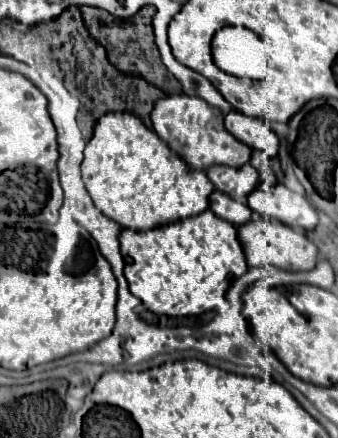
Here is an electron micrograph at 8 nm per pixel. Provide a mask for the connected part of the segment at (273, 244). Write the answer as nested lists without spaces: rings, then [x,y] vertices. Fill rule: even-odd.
[[[263,218],[259,222],[247,222],[245,226],[237,228],[237,236],[241,240],[245,260],[249,266],[275,266],[281,270],[289,272],[299,272],[299,270],[313,270],[317,264],[317,246],[309,242],[309,238],[303,232],[295,232],[293,228],[277,222]]]

